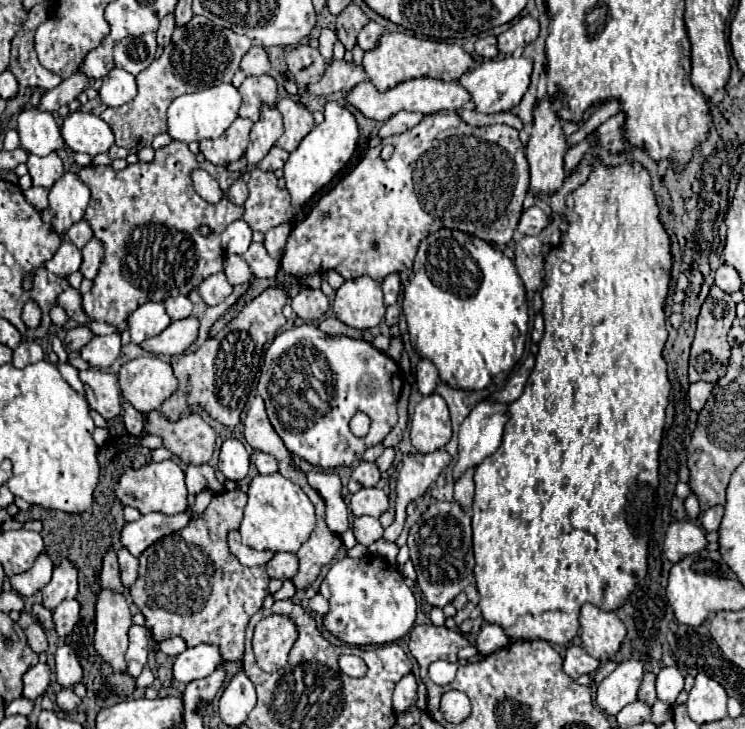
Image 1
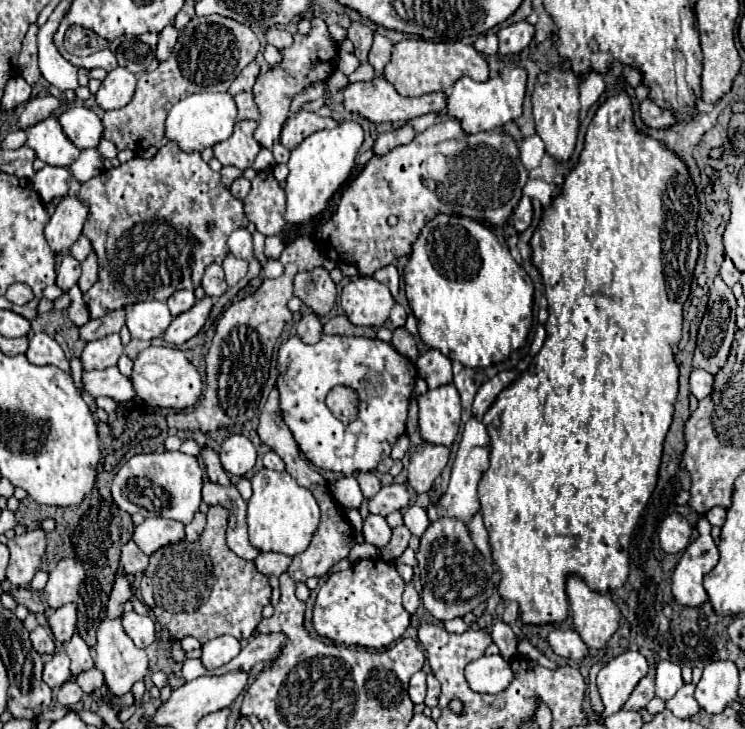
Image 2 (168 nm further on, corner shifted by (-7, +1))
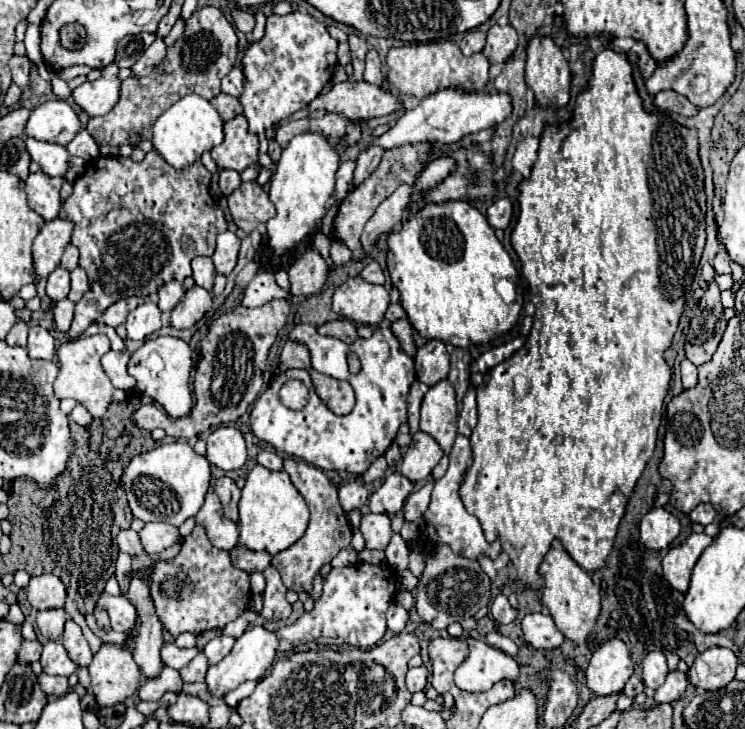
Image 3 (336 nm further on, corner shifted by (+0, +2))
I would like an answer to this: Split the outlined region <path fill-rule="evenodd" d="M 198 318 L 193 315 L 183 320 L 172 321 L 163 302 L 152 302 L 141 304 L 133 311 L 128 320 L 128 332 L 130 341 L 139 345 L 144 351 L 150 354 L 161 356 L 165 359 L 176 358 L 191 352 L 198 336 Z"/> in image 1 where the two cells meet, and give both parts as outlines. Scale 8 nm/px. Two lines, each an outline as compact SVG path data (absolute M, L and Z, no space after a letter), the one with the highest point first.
M152 302L141 304L133 311L128 320L128 332L130 341L139 345L154 336L158 336L171 324L171 318L163 302Z
M193 315L183 320L171 321L161 334L140 342L139 347L165 359L176 358L191 352L191 347L197 340L198 328L198 318Z

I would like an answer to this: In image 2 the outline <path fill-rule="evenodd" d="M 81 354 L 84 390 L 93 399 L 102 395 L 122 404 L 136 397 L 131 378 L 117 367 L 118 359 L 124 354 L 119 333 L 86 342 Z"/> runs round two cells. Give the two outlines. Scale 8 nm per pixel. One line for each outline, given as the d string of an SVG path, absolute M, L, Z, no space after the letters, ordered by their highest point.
M120 334L86 342L81 354L81 366L85 371L107 369L117 365L118 359L124 354Z
M117 365L107 367L101 370L83 370L82 381L84 390L92 396L107 396L114 399L117 403L122 404L136 397L131 378L123 375Z

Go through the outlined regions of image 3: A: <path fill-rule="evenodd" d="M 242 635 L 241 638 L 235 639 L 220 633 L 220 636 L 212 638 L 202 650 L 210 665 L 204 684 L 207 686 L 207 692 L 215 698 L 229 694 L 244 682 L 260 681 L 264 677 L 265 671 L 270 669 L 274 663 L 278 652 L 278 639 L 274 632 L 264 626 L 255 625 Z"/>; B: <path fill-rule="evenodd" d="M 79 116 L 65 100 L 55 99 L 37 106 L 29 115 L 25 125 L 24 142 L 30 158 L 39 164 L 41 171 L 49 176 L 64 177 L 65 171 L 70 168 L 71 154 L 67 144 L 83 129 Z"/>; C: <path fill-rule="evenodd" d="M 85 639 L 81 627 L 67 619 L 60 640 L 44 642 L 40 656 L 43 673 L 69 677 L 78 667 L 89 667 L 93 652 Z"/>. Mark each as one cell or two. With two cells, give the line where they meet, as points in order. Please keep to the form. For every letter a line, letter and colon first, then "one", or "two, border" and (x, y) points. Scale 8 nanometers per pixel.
A: two, border (236, 639), (230, 650), (219, 661), (210, 665)
B: two, border (25, 136), (28, 135), (36, 139), (59, 143), (65, 146)
C: two, border (60, 640), (66, 654), (77, 667)

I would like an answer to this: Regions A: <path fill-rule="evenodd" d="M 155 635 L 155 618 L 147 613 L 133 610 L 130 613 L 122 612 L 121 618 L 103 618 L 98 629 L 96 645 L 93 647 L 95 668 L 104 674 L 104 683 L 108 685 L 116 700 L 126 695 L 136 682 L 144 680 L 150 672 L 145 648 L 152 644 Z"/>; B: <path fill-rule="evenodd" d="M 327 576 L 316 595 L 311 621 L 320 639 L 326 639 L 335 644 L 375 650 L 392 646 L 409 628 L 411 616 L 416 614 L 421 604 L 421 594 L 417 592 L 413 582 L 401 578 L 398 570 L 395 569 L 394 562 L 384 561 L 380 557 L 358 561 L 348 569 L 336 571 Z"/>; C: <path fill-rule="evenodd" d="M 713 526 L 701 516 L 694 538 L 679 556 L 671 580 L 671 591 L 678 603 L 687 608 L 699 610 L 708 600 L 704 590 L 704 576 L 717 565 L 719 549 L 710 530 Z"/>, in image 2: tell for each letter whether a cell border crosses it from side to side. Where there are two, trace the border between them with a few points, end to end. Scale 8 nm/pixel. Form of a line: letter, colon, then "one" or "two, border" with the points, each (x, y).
A: two, border (121, 618), (123, 631), (138, 646), (144, 649)
B: two, border (406, 581), (400, 601), (403, 608), (411, 615)
C: one

